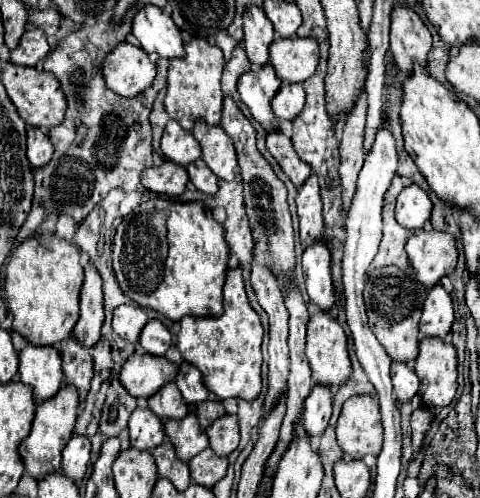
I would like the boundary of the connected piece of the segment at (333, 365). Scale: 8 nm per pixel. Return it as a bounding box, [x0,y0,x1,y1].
[306,313,352,387]

